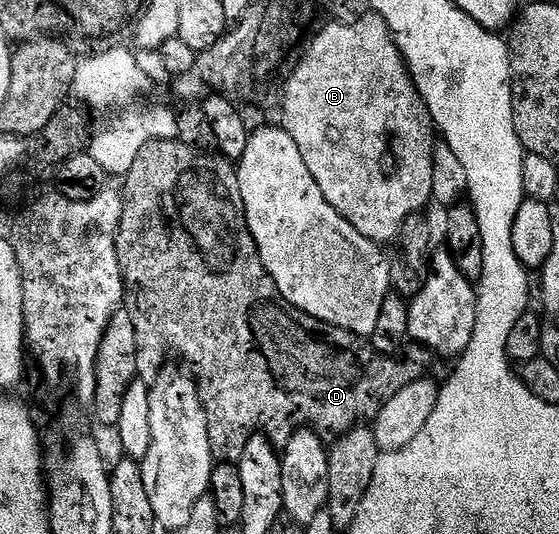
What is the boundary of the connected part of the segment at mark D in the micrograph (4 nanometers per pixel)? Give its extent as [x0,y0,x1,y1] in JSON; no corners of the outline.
[117,139,431,462]

